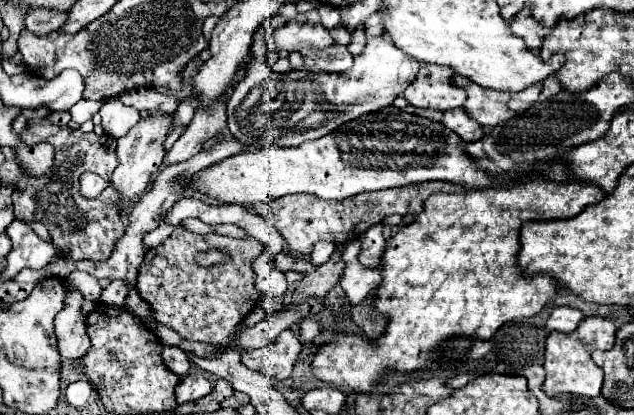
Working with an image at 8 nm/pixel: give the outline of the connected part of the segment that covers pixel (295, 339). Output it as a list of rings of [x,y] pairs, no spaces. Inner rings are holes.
[[[286,329],[278,335],[276,341],[260,349],[246,351],[242,355],[242,363],[248,369],[266,375],[270,381],[280,381],[290,377],[300,351],[302,351],[302,343],[298,333],[294,333],[292,329]]]

